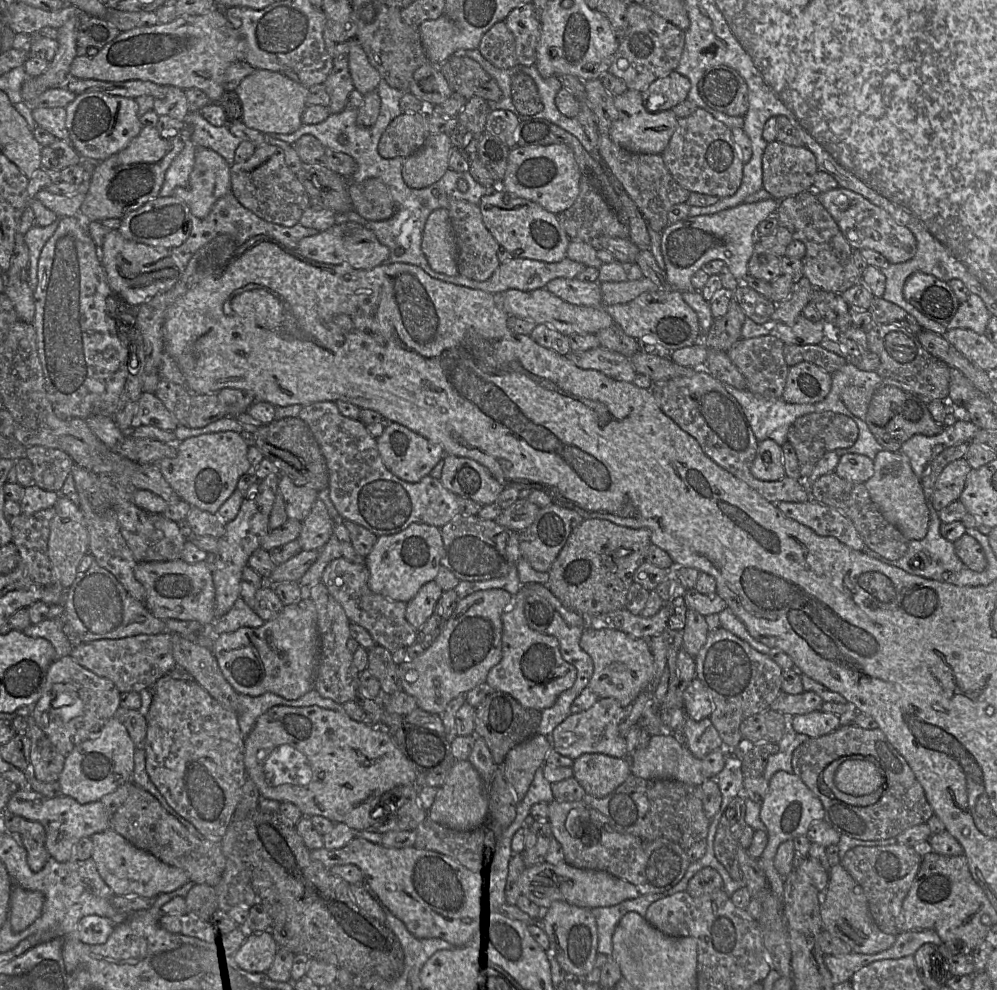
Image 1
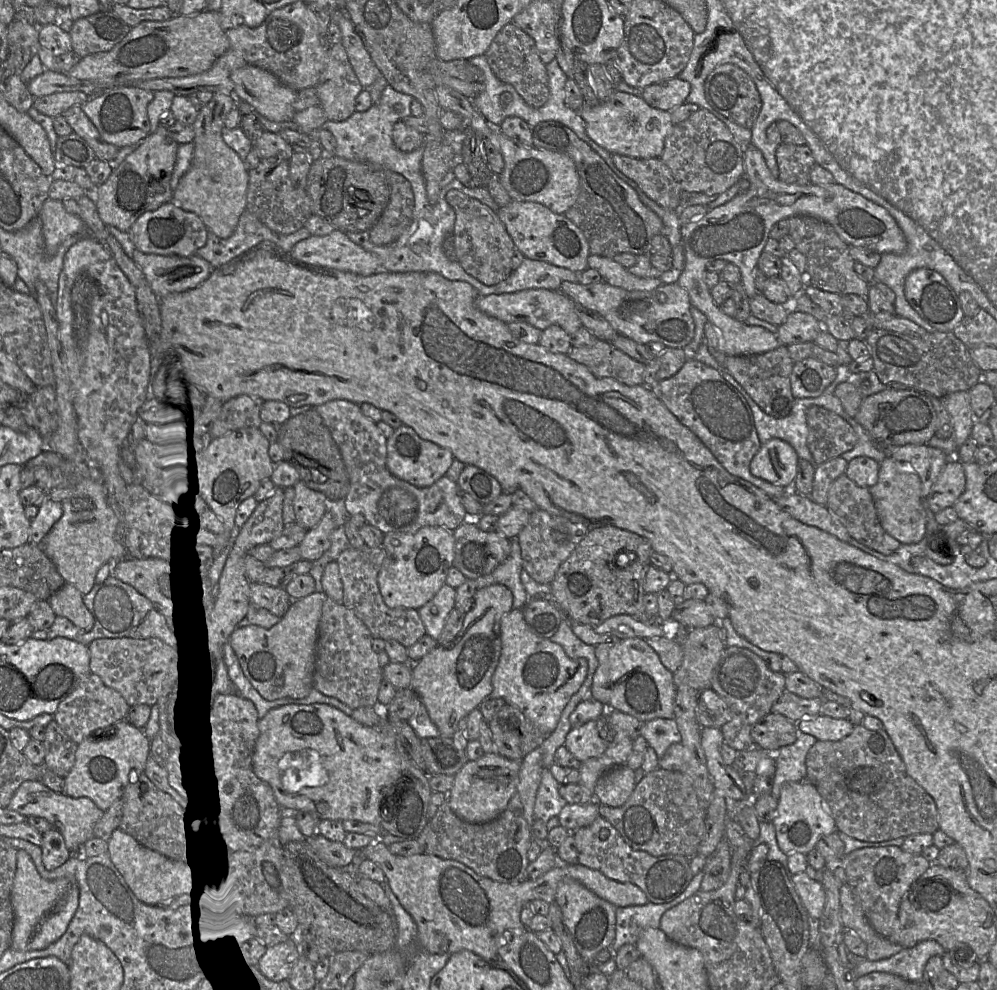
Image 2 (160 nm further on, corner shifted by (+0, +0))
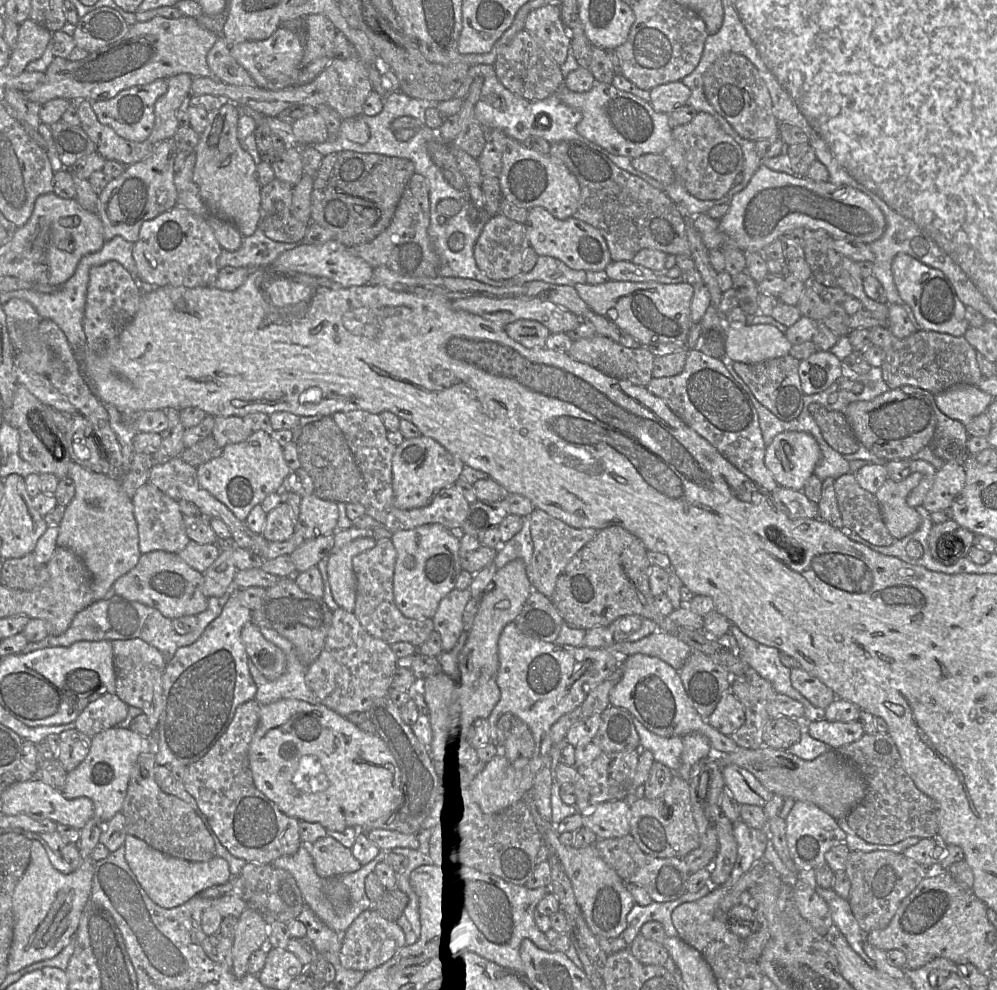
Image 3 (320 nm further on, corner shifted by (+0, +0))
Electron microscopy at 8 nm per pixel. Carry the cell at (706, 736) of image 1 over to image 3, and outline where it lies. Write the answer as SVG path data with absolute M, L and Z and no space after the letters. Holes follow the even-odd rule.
M731 764L722 767L722 775L725 788L730 792L738 804L755 805L764 807L767 803L761 796L756 794L748 785L749 777L755 778L746 769ZM747 781L747 782L746 782Z

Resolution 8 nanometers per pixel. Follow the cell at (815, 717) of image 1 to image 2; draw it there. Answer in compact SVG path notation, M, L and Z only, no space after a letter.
M821 713L798 721L799 731L814 736L820 741L838 741L848 736L855 725L849 719L832 718Z

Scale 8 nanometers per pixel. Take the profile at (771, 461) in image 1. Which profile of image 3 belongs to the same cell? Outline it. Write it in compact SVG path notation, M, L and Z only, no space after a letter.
M785 431L766 447L764 462L779 487L803 490L820 459L821 450L810 433Z

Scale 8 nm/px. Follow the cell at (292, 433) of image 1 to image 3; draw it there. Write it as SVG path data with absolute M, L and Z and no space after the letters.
M321 415L315 421L301 424L294 432L301 467L310 475L314 495L319 498L342 503L357 503L366 491L363 475L355 461L349 445L332 416Z

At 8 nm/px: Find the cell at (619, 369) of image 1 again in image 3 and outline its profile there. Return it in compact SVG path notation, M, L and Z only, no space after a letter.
M593 335L588 338L573 341L567 353L573 359L587 363L606 375L621 380L627 380L638 386L647 386L653 378L652 368L655 356L644 346L628 348L608 337Z

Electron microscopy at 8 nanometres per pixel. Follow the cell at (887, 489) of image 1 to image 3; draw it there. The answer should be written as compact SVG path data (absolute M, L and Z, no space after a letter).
M919 472L901 481L887 478L875 493L883 521L895 540L912 534L921 524L920 514L907 504L907 496L920 483L921 478Z

